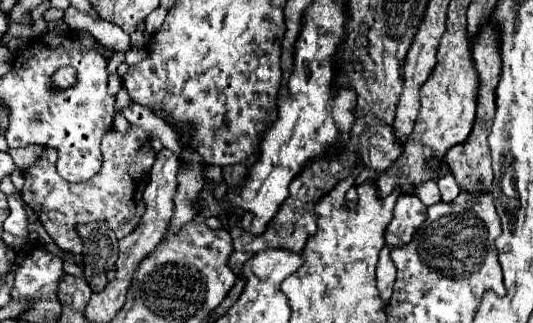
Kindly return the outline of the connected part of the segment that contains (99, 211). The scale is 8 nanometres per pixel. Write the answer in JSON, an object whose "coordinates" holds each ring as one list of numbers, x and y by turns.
{"coordinates":[[131,126,123,134,109,130,101,140,101,152,103,152,101,170,91,180,81,184,67,182,59,176,55,148,45,148,41,158,23,172,25,174,25,186,21,190,23,200,35,210,35,214,43,222,43,228,55,240,55,244,59,248,77,254,75,256,77,262,81,260,79,256,81,240,75,232,77,224,107,220,111,222,109,228,117,234,117,238,123,238,133,232,133,228,139,224,139,218,145,210,143,188,149,182,149,170,155,160,149,136,137,126]]}

